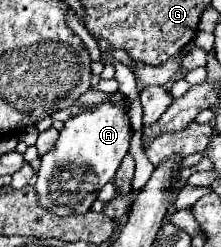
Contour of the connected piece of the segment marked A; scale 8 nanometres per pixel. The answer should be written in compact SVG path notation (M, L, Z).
M107 100L95 104L93 110L71 116L63 124L55 146L41 156L35 184L39 204L57 216L69 216L73 212L85 214L95 202L97 192L115 178L115 172L129 150L129 142L131 122L127 116L127 106L121 102Z

